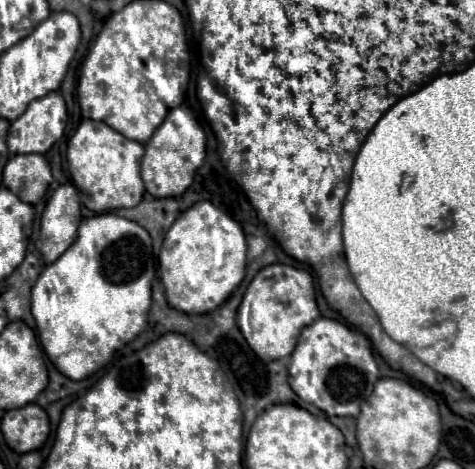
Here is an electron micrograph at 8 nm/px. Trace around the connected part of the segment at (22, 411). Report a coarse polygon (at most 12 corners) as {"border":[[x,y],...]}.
{"border":[[36,403],[10,409],[2,433],[14,451],[34,451],[48,435]]}

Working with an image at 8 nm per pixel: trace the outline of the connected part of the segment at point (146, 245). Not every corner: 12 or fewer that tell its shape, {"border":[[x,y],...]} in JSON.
{"border":[[114,213],[40,273],[48,359],[94,375],[146,329],[152,239]]}

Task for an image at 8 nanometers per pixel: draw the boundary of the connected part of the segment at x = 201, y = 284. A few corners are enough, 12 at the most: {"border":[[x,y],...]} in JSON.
{"border":[[210,201],[160,251],[168,305],[208,313],[246,271],[240,223]]}

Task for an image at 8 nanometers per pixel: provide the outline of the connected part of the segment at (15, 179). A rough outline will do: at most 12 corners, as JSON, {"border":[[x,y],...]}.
{"border":[[12,155],[4,185],[38,203],[52,181],[44,155]]}

